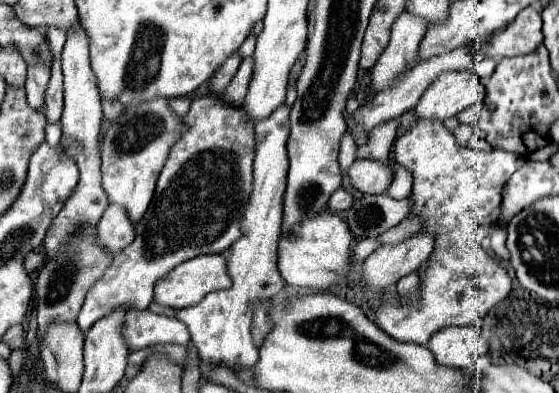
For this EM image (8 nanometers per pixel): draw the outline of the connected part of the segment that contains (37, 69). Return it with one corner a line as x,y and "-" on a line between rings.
35,64
27,68
27,82
25,82
25,90
27,90
27,100
33,108
43,108
45,100
45,88
49,82
49,66
43,64

